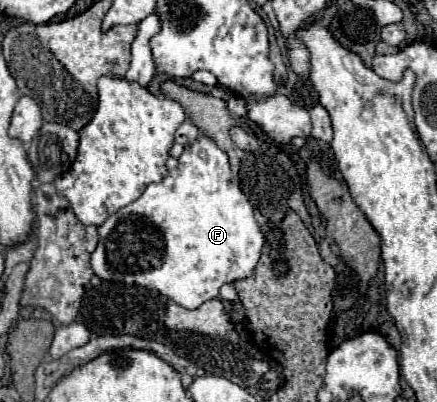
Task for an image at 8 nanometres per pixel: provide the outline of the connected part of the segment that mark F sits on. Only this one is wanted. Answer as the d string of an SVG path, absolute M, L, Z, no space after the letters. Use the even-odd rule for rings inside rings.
M204 134L184 146L178 166L168 170L162 182L146 186L138 200L108 216L106 222L98 226L98 234L100 240L92 254L92 270L96 276L158 290L188 310L200 308L204 302L216 298L222 284L252 276L264 248L264 234L250 202L242 198L240 188L232 188L228 156Z

